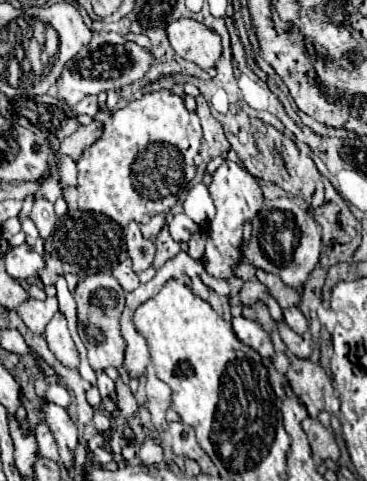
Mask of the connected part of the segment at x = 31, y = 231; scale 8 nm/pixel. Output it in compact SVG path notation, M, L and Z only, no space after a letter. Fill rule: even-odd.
M27 217L27 219L23 221L23 231L25 231L25 235L27 235L27 245L33 247L35 241L37 241L37 237L39 237L39 231L37 231L35 223L31 221L31 217Z

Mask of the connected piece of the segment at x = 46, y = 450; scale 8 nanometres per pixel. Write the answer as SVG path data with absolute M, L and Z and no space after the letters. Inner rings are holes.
M39 423L35 427L35 437L37 437L37 445L39 445L39 457L59 461L59 453L57 453L57 447L55 447L55 439L53 439L51 431L47 431L47 427L43 427L43 423Z

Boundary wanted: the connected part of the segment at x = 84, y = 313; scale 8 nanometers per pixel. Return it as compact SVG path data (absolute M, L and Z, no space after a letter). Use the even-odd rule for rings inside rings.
M99 273L85 277L79 281L75 289L75 301L79 307L79 337L87 347L89 365L97 369L123 369L123 353L125 353L125 339L119 331L119 317L125 307L125 291L121 289L119 281L113 275Z

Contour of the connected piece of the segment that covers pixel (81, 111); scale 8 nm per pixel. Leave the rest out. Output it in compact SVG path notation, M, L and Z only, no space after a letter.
M87 95L83 101L79 101L77 105L75 105L75 113L77 115L95 115L99 111L99 105L97 105L97 97L93 97L93 95Z

